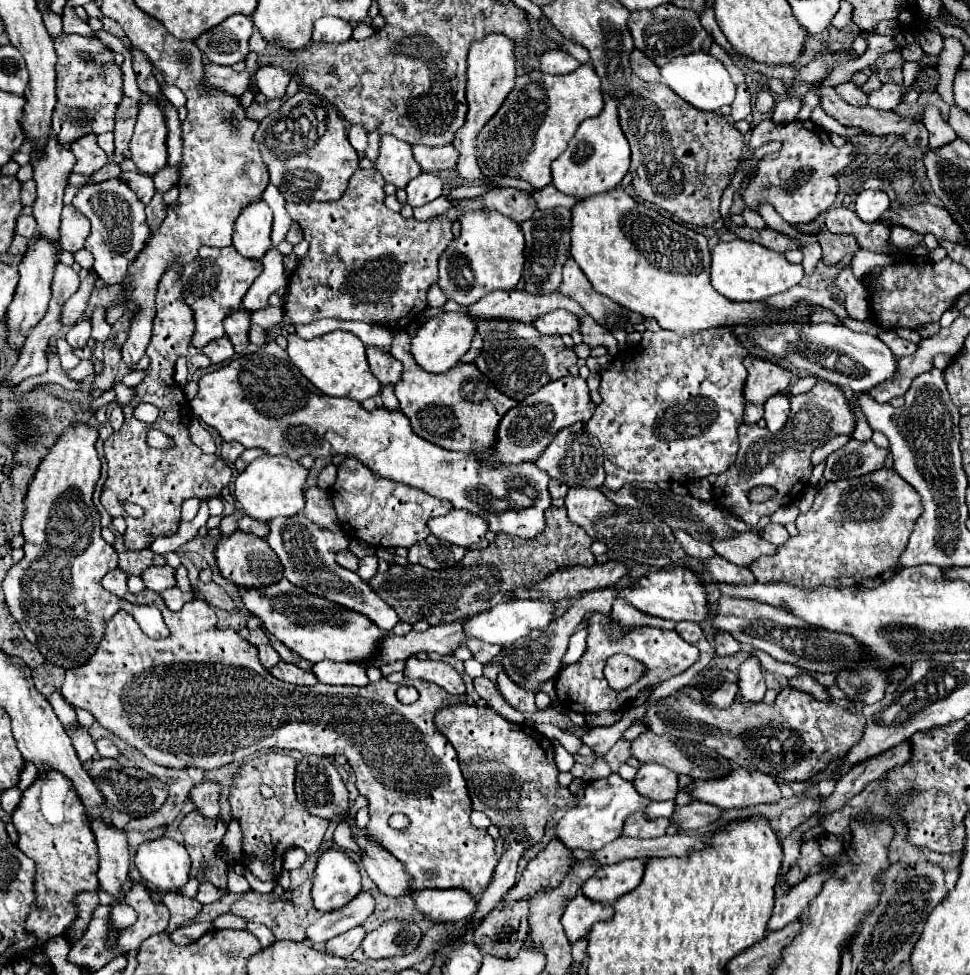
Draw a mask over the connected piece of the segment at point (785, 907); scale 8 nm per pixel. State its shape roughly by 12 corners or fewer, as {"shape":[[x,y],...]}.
{"shape":[[825,872],[805,878],[775,900],[767,930],[795,922],[817,896]]}

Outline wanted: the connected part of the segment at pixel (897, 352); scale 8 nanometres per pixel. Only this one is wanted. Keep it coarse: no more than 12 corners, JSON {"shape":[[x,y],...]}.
{"shape":[[879,328],[895,358],[911,356],[917,344],[899,338],[893,330]]}

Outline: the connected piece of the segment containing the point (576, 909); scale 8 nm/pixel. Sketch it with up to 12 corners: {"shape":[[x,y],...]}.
{"shape":[[581,892],[567,904],[561,924],[571,944],[595,922],[613,918],[611,904],[593,904]]}

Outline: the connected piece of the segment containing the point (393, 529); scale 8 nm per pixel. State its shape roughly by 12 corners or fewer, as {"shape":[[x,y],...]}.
{"shape":[[353,458],[331,498],[343,532],[411,548],[453,510]]}

